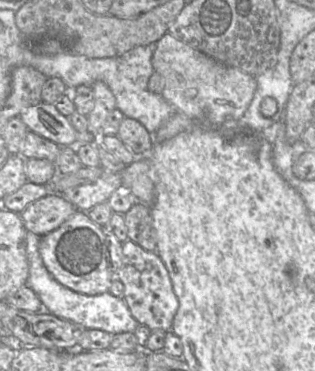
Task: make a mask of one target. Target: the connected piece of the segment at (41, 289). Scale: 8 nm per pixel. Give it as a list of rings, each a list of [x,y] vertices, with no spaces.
[[[27,231],[26,252],[29,262],[29,277],[27,285],[40,298],[43,309],[61,319],[70,321],[84,329],[99,329],[112,335],[123,332],[134,332],[140,325],[132,316],[124,298],[105,292],[98,295],[86,295],[71,290],[60,284],[47,270],[39,253],[39,243],[41,237]]]

